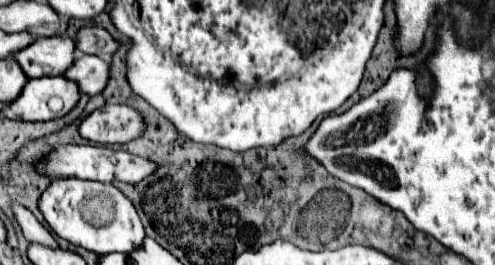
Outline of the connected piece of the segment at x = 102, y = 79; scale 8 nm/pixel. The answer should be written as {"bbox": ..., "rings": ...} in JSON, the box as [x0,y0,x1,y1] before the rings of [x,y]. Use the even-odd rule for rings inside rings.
{"bbox":[63,54,111,96],"rings":[[[81,54],[75,60],[73,68],[69,68],[69,72],[65,72],[63,76],[69,80],[77,80],[83,94],[95,96],[97,92],[105,90],[109,82],[109,72],[111,72],[111,60],[105,62],[99,56]]]}

